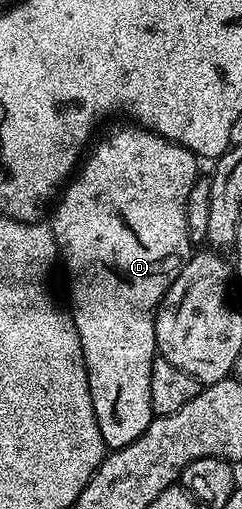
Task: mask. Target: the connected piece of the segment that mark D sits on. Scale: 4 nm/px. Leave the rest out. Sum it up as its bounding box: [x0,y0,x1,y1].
[49,127,197,450]

